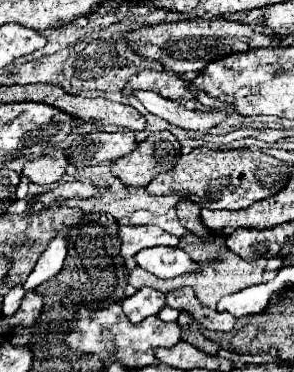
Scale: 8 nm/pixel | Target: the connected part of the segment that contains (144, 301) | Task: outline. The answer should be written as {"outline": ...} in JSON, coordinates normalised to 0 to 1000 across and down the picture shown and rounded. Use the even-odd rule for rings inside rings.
{"outline":[[[483,772],[449,798],[415,809],[415,831],[422,831],[429,852],[442,858],[442,868],[476,868],[497,852],[537,847],[537,836],[558,820],[565,820],[565,793],[531,777],[510,777],[510,772]]]}

